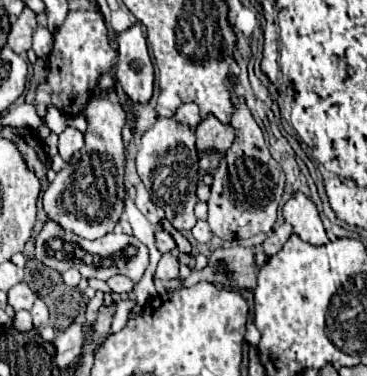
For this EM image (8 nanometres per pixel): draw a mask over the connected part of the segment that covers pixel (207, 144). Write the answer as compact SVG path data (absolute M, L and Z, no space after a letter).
M209 115L207 119L203 119L195 131L197 135L197 151L215 151L215 155L219 155L219 159L225 157L225 153L229 151L235 135L233 135L233 127L231 125L223 125L221 121L217 121L213 115Z

